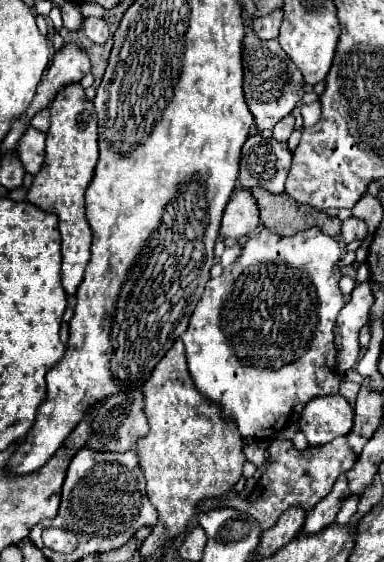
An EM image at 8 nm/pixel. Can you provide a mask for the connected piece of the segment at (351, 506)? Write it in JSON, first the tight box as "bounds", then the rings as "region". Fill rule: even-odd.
{"bounds":[334,495,359,526],"region":[[[350,495],[347,497],[343,502],[334,523],[340,526],[348,524],[351,516],[357,511],[359,500],[359,496]]]}

